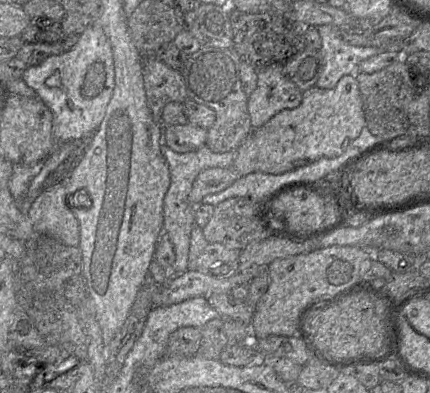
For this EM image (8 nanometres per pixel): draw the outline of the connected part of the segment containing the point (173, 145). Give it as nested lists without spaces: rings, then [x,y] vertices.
[[[185,125],[164,126],[163,143],[177,153],[196,150],[205,145],[207,129]]]

